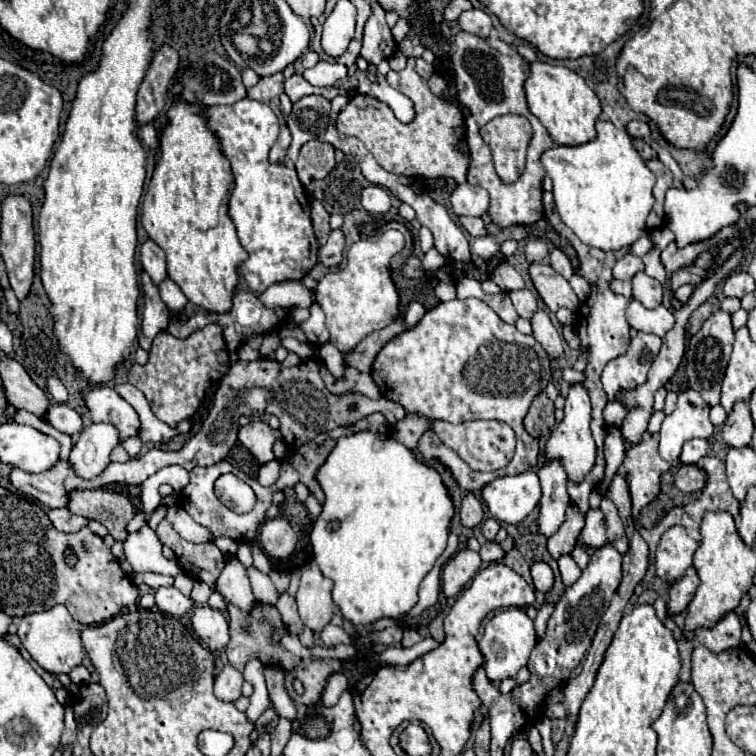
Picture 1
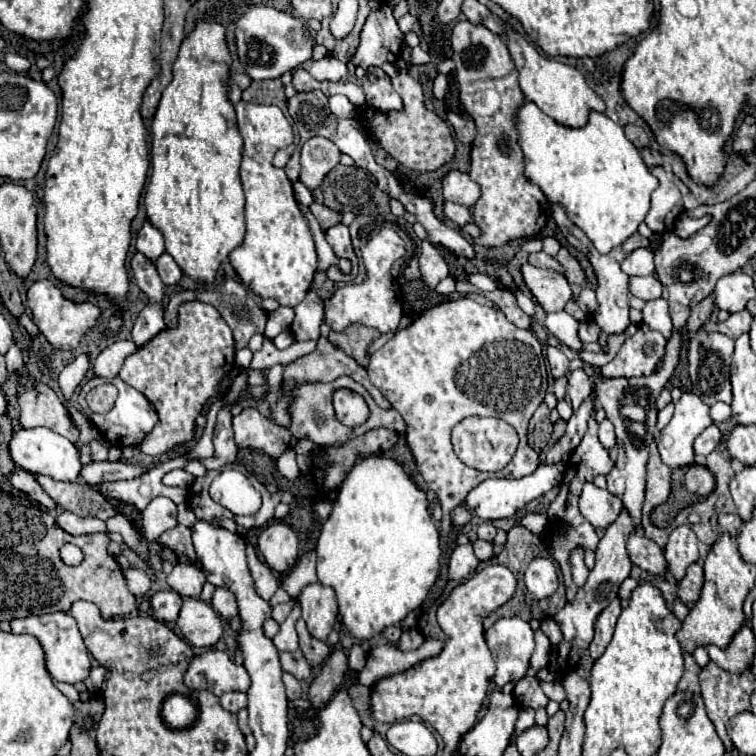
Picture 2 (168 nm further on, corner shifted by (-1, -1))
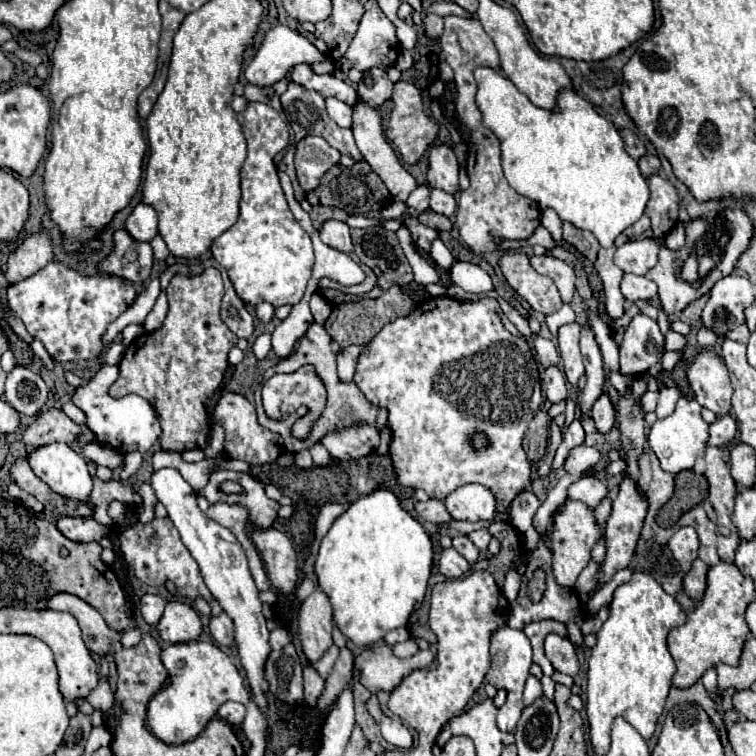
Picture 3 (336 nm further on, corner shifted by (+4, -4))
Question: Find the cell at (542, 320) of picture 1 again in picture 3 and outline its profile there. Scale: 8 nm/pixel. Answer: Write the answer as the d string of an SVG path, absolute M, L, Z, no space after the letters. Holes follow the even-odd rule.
M550 366L546 368L542 374L540 374L540 380L542 380L542 390L546 394L546 398L556 404L556 402L562 402L566 400L566 378L562 374L560 368L556 366Z

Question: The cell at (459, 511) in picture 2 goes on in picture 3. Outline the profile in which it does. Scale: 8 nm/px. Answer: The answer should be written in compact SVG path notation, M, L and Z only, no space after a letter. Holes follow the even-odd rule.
M430 498L426 502L416 502L414 510L422 520L428 520L428 522L434 522L434 524L442 524L442 522L452 520L446 506L442 504L442 500L432 500Z

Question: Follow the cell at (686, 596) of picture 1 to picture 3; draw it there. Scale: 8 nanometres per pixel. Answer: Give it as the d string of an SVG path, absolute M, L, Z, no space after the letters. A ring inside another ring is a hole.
M696 558L690 572L684 576L684 594L688 594L696 604L702 600L702 594L706 590L706 574L708 574L708 566Z

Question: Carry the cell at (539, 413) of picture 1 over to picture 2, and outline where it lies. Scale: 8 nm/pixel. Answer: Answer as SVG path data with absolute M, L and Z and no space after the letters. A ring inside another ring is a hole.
M541 403L529 421L529 445L535 451L541 451L551 439L553 423L549 419L549 413L551 413L551 409L545 403Z

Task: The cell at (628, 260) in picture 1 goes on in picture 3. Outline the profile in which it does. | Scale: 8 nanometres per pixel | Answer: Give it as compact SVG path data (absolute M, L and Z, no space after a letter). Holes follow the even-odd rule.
M644 238L644 240L630 240L622 244L616 254L614 262L624 270L632 274L646 274L650 268L658 264L658 252L662 244L658 244L654 238Z

